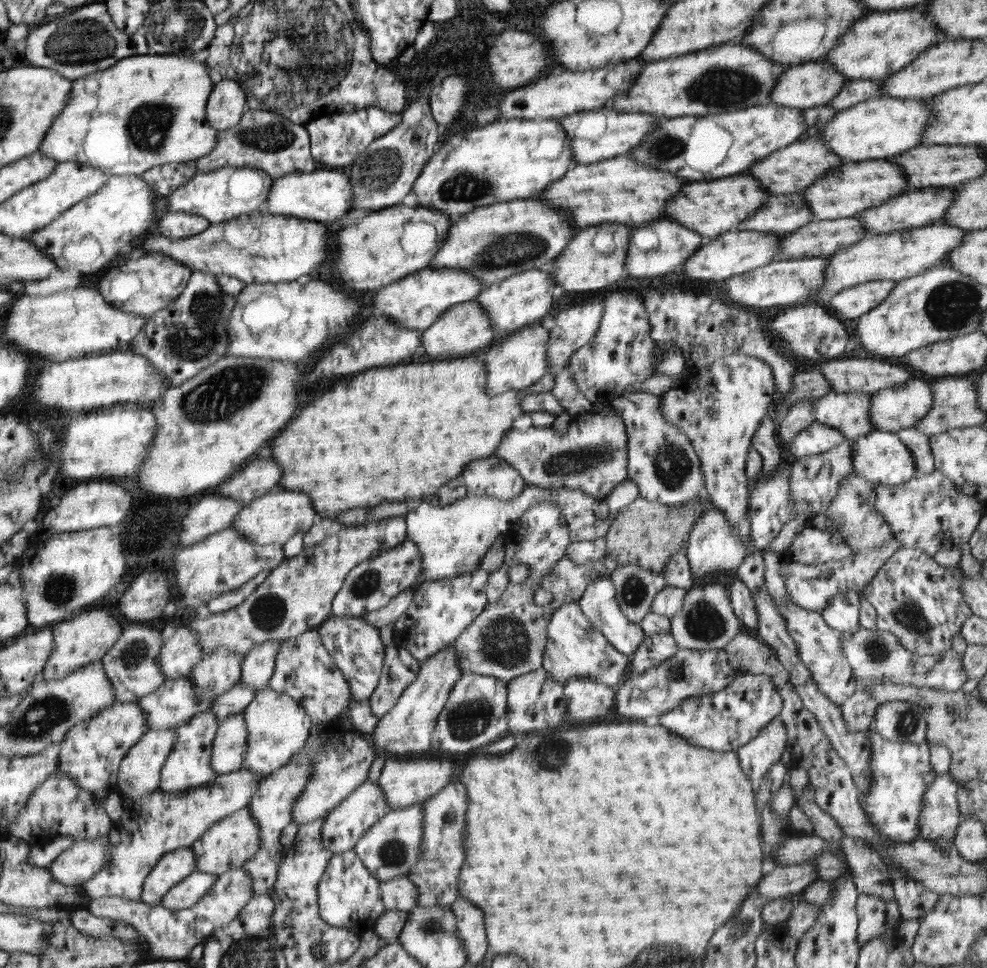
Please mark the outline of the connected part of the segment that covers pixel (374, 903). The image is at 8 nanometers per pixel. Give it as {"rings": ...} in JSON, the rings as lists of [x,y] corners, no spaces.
{"rings":[[[354,850],[334,854],[318,888],[320,913],[328,924],[360,935],[374,928],[378,917],[387,910],[381,899],[380,883],[366,867]]]}

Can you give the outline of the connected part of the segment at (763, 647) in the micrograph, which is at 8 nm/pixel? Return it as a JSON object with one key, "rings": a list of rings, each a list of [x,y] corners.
{"rings":[[[738,633],[724,648],[730,666],[743,674],[766,674],[771,677],[784,672],[775,651],[759,638]]]}

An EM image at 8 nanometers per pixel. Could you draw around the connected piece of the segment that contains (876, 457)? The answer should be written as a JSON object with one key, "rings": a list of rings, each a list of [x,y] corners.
{"rings":[[[873,429],[872,432],[854,440],[852,450],[854,474],[876,486],[900,485],[910,481],[917,473],[915,458],[911,450],[899,439],[897,433]]]}

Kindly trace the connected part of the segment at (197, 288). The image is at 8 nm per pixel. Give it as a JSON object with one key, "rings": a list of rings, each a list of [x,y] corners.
{"rings":[[[193,271],[182,294],[168,307],[149,316],[142,333],[127,348],[134,354],[148,358],[150,364],[167,378],[169,388],[196,377],[227,355],[226,325],[234,310],[236,297],[220,288],[217,277],[215,274]]]}

